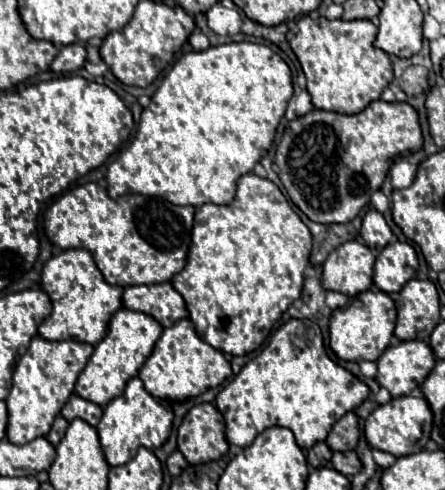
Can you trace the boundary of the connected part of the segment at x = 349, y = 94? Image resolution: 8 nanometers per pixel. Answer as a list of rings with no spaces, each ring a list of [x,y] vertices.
[[[302,16],[286,34],[290,48],[306,74],[306,88],[318,110],[358,114],[370,102],[380,100],[382,90],[392,82],[394,70],[384,50],[374,48],[378,28],[372,20],[326,20]]]

